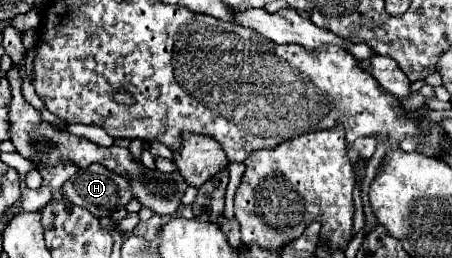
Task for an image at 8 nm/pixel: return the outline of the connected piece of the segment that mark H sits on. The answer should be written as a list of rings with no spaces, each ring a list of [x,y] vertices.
[[[90,164],[88,168],[80,168],[68,184],[62,188],[64,196],[72,200],[72,204],[90,210],[92,216],[106,218],[114,214],[114,210],[124,208],[132,196],[132,182],[116,174],[102,164]]]

